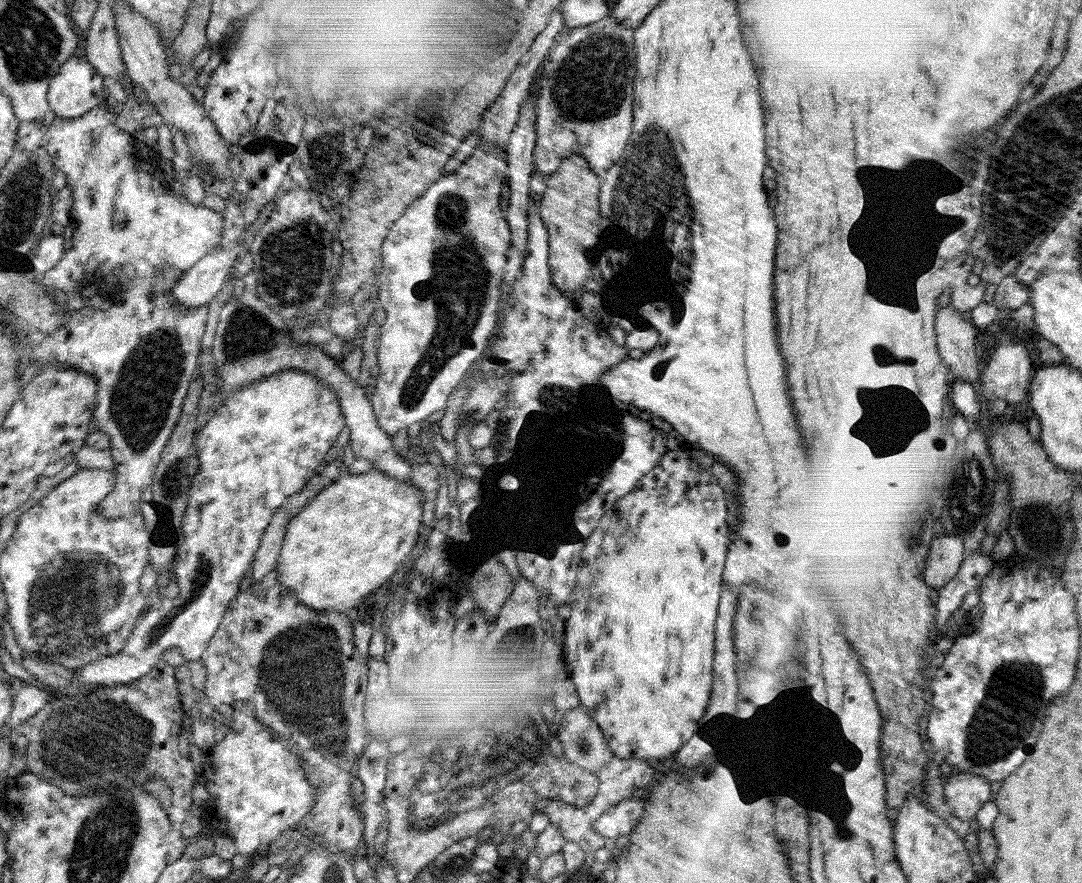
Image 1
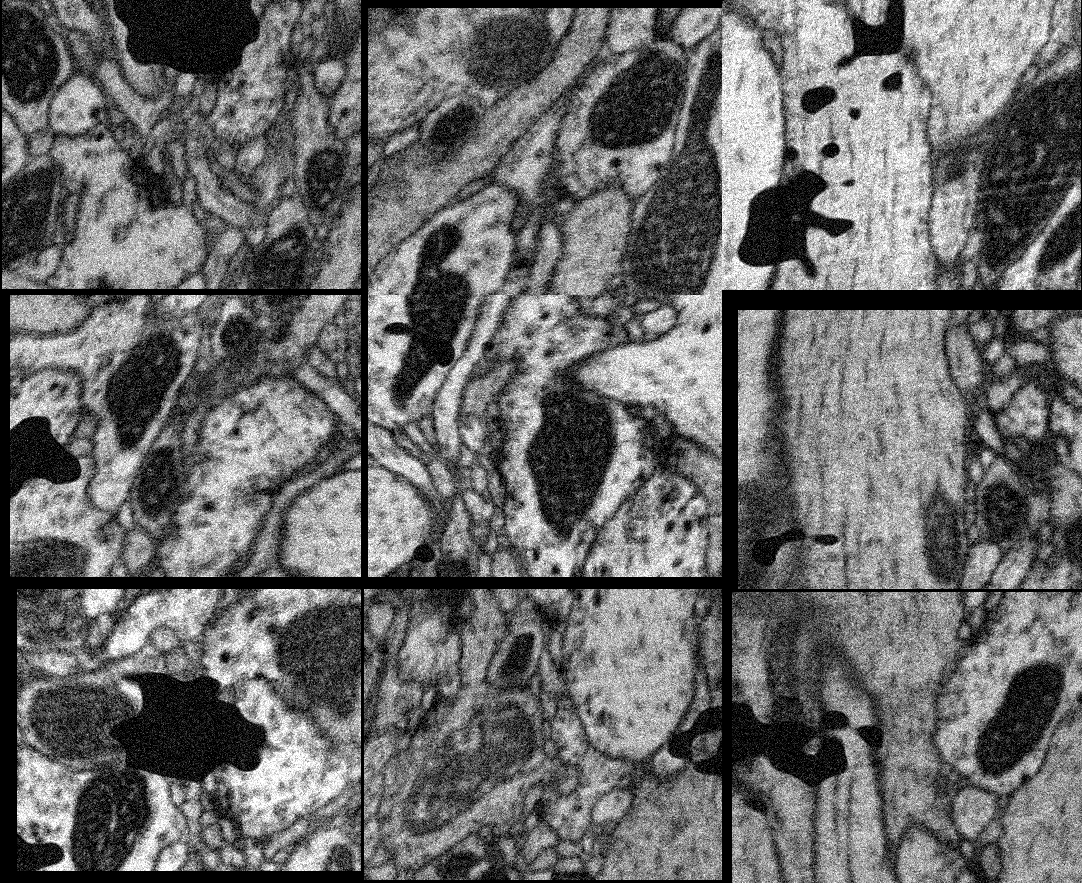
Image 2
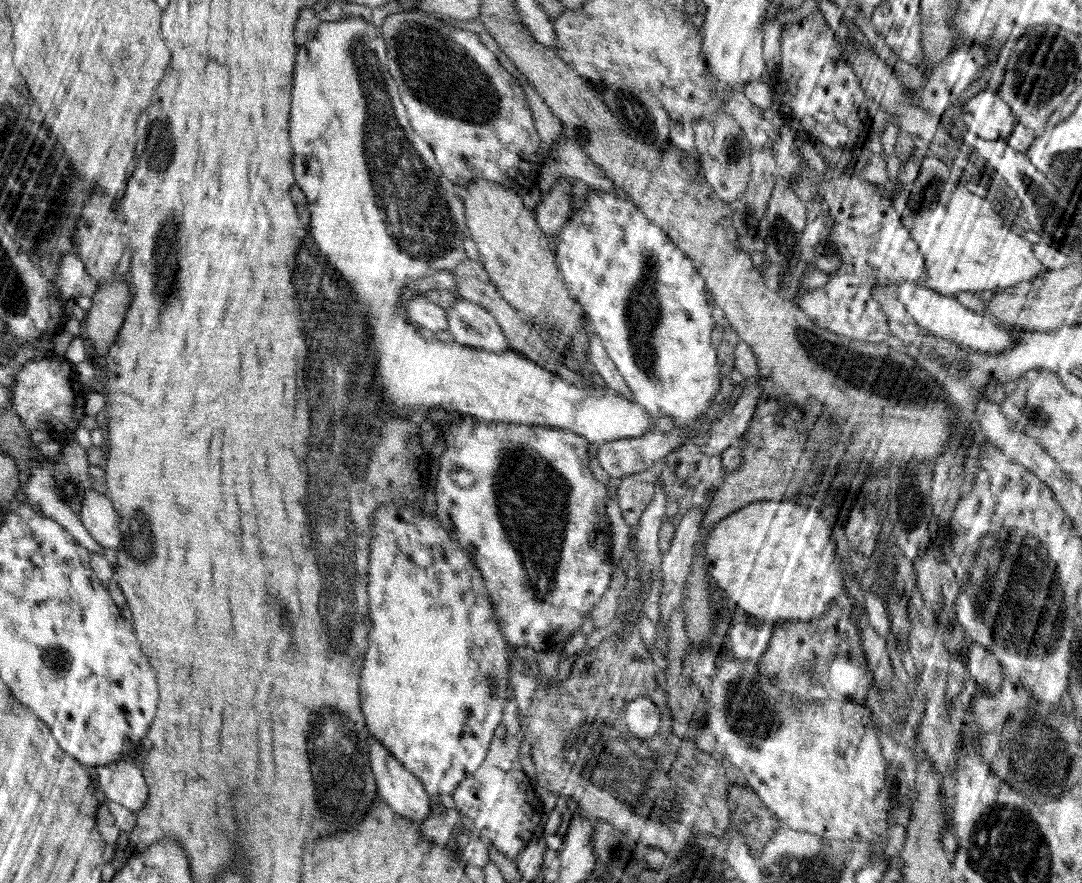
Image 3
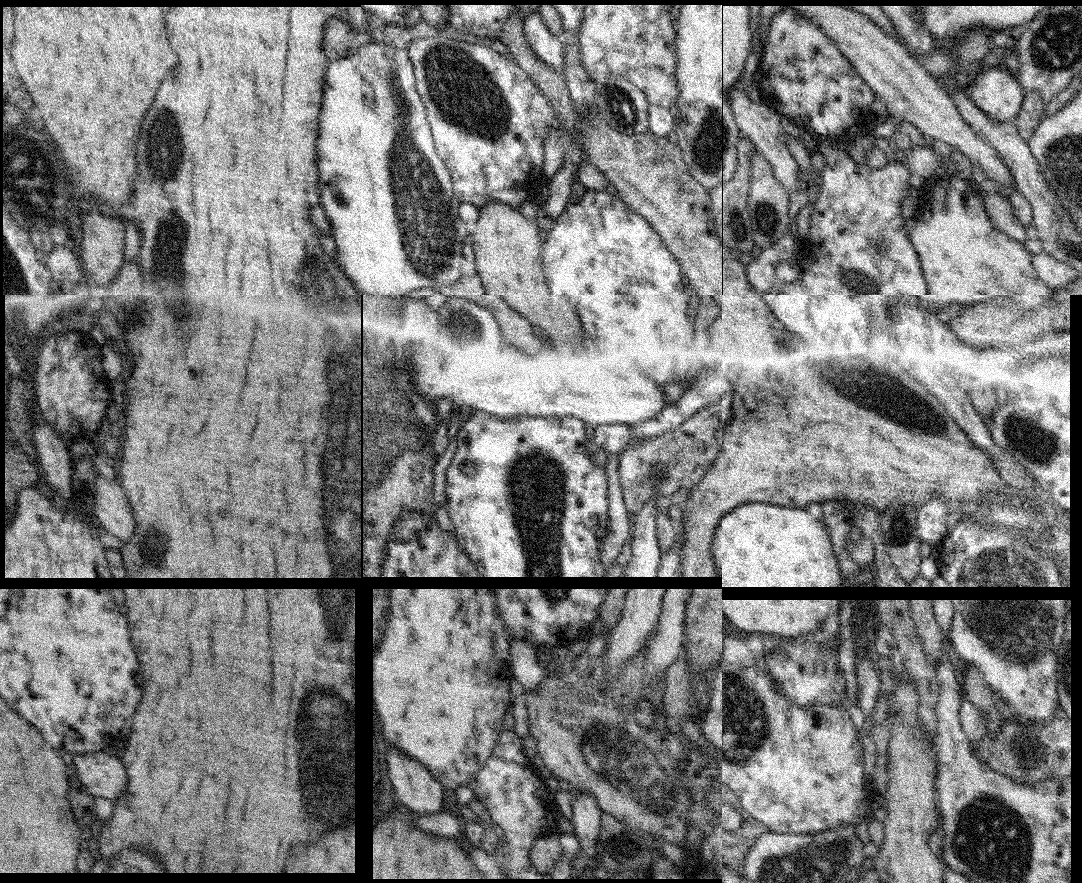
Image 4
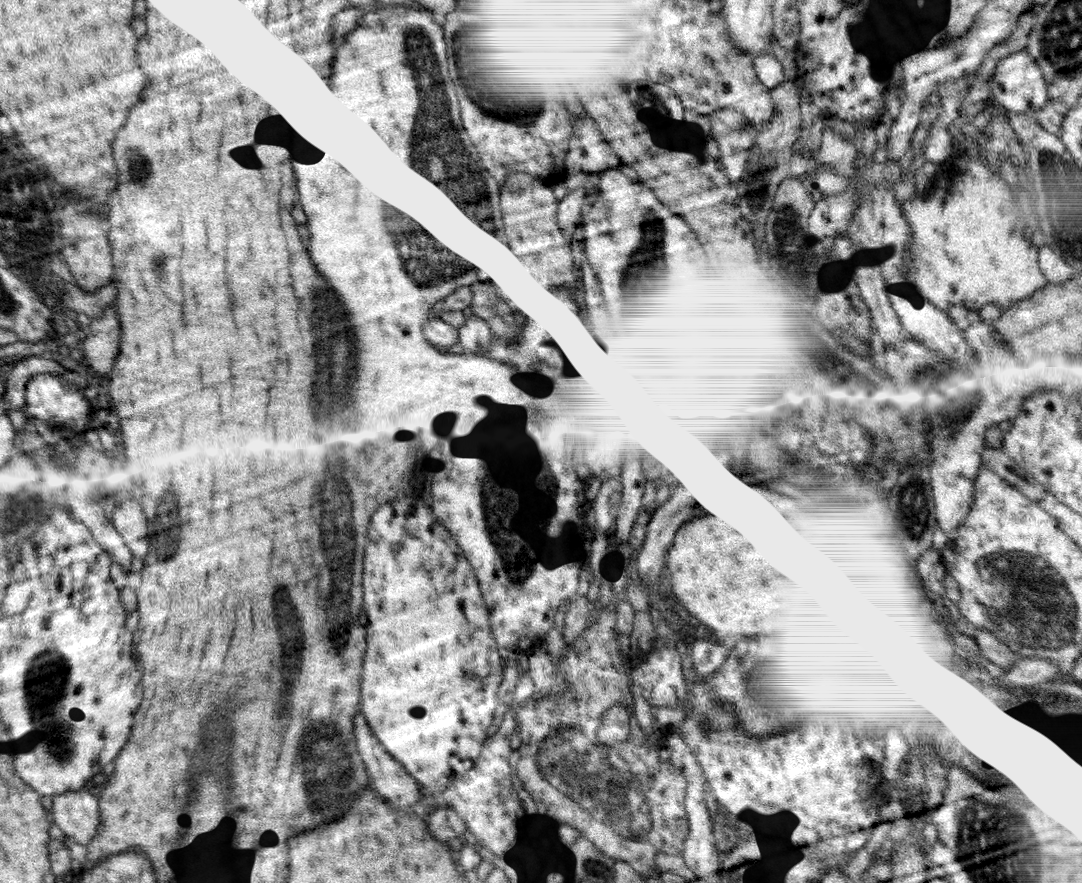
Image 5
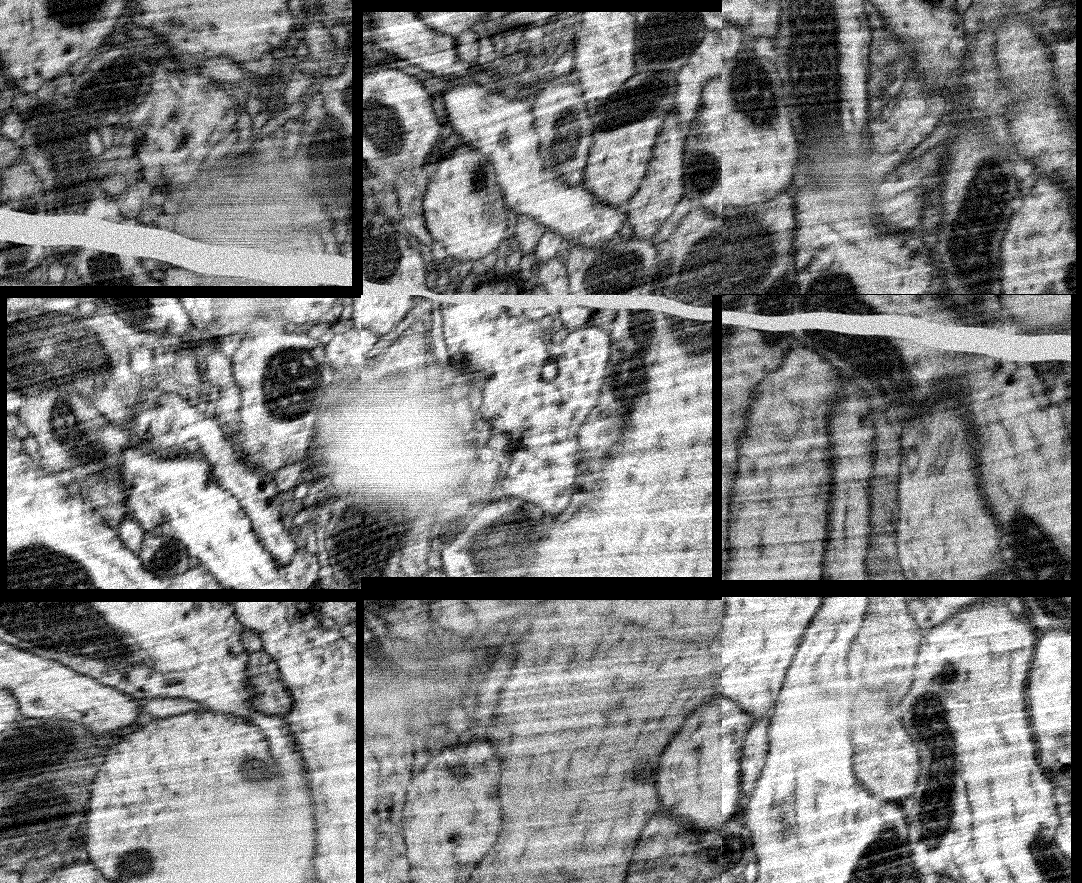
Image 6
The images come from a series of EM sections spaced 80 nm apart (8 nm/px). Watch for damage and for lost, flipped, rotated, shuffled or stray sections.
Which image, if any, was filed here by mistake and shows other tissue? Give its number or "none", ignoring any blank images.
6

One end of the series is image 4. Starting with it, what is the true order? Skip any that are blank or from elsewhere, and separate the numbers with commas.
4, 3, 5, 2, 1

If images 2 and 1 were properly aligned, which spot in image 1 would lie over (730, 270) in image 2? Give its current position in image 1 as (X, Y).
(716, 277)

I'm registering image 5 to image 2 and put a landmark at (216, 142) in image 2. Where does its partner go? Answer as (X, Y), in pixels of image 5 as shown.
(877, 129)

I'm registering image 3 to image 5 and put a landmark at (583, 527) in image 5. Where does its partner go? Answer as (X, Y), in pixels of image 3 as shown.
(609, 525)

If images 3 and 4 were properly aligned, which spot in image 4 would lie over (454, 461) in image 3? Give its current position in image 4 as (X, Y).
(462, 455)

